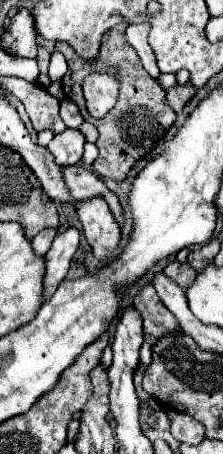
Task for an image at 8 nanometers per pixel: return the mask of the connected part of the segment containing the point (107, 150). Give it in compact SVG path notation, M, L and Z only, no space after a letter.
M118 23L118 27L112 27L104 35L102 49L100 49L100 63L116 63L114 69L120 77L118 101L102 119L92 119L92 117L88 119L100 133L96 141L100 155L94 161L92 171L96 175L102 175L114 181L124 181L128 171L152 151L158 139L164 137L166 127L172 127L176 121L176 113L166 103L166 91L160 87L156 79L152 79L146 73L138 53L126 41L126 35L124 35L126 27L128 23Z

